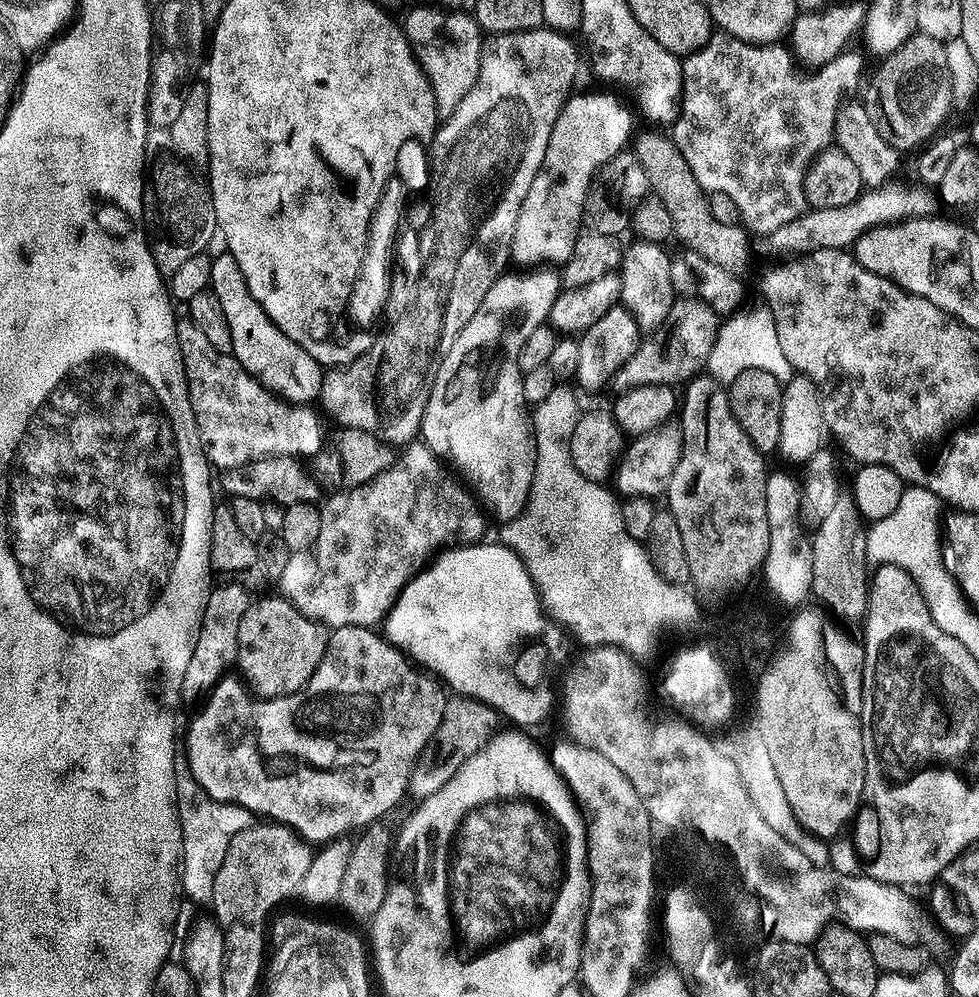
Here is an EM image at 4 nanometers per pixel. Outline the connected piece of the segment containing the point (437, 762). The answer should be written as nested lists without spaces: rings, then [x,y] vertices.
[[[449,699],[440,728],[436,731],[434,747],[412,772],[408,783],[409,793],[419,798],[438,794],[438,790],[442,790],[442,786],[446,786],[446,782],[450,782],[450,778],[454,778],[454,774],[458,774],[458,770],[470,758],[474,758],[474,754],[478,754],[487,744],[492,743],[499,724],[502,724],[501,717],[492,708],[479,704],[476,700]]]

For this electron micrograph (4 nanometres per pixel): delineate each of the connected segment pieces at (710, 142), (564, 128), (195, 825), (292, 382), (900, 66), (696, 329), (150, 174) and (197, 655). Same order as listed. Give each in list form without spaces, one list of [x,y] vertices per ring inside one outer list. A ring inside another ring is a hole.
[[[714,34],[697,52],[691,52],[689,56],[683,57],[682,71],[684,74],[684,89],[680,92],[680,115],[672,121],[670,125],[670,138],[676,144],[677,150],[682,154],[682,158],[686,158],[686,166],[690,166],[690,174],[694,180],[697,180],[705,193],[713,194],[717,192],[720,196],[725,196],[730,203],[736,207],[739,223],[743,225],[749,233],[756,232],[757,237],[765,236],[768,233],[778,230],[780,226],[785,226],[788,222],[798,219],[810,208],[808,195],[804,189],[804,179],[808,176],[808,171],[815,163],[817,158],[833,147],[836,139],[836,117],[840,114],[840,109],[845,103],[847,92],[852,92],[865,79],[864,76],[864,60],[858,53],[853,50],[845,50],[840,52],[832,60],[819,65],[816,72],[803,72],[799,68],[797,57],[794,55],[791,47],[785,46],[783,43],[775,44],[748,44],[745,40],[739,40],[727,34]],[[708,72],[721,72],[721,76],[712,84],[712,92],[716,97],[708,100]]]
[[[580,92],[569,95],[568,100],[562,106],[562,110],[558,114],[558,122],[554,122],[554,130],[550,130],[550,142],[546,146],[546,158],[542,162],[542,166],[538,170],[538,174],[534,178],[534,182],[530,182],[530,191],[526,194],[526,198],[522,202],[522,210],[518,212],[518,226],[514,232],[514,242],[512,243],[512,260],[520,263],[520,266],[558,266],[570,258],[570,254],[574,250],[574,242],[577,236],[582,232],[582,221],[585,219],[584,204],[588,201],[588,191],[592,188],[592,182],[596,179],[596,174],[600,167],[606,162],[610,162],[610,158],[614,158],[618,153],[625,151],[629,147],[630,141],[633,139],[632,132],[632,112],[615,96],[612,92]]]
[[[177,762],[174,766],[176,775],[176,805],[178,818],[182,826],[182,854],[180,855],[180,886],[183,895],[194,905],[211,905],[214,878],[226,859],[226,850],[230,842],[242,830],[254,822],[252,813],[236,804],[222,804],[211,800],[194,782],[188,773],[187,763]]]
[[[226,250],[211,257],[209,289],[218,298],[222,306],[222,315],[226,317],[226,326],[230,326],[231,356],[254,377],[263,388],[287,400],[289,404],[311,405],[319,401],[325,369],[298,342],[286,338],[278,326],[262,310],[262,306],[250,294],[250,286],[246,286],[246,277],[238,267],[234,254]]]
[[[917,31],[880,62],[872,81],[871,76],[867,81],[868,93],[862,97],[862,103],[866,114],[870,114],[870,122],[878,126],[878,134],[882,134],[897,152],[907,154],[911,148],[927,145],[941,131],[939,128],[952,112],[954,93],[946,43]]]
[[[680,298],[675,301],[669,316],[660,328],[641,339],[638,350],[618,370],[611,387],[617,393],[629,392],[638,386],[683,386],[707,369],[710,350],[716,341],[716,331],[722,320],[717,311],[699,298]]]
[[[165,150],[156,157],[151,157],[146,168],[146,179],[144,181],[144,231],[148,233],[148,245],[152,247],[152,257],[158,266],[158,270],[165,276],[171,276],[172,272],[178,270],[178,266],[184,265],[185,261],[202,255],[209,251],[208,243],[217,239],[218,229],[216,227],[216,215],[214,214],[214,202],[212,191],[208,189],[208,181],[203,175],[200,176],[195,167],[183,160],[177,152]]]
[[[220,582],[208,593],[206,610],[202,614],[202,622],[198,630],[198,638],[194,642],[194,654],[190,654],[190,662],[186,665],[186,674],[182,682],[182,693],[185,697],[207,693],[213,685],[225,675],[228,667],[236,664],[238,654],[238,626],[242,626],[242,616],[246,614],[250,603],[249,589],[241,584]]]

